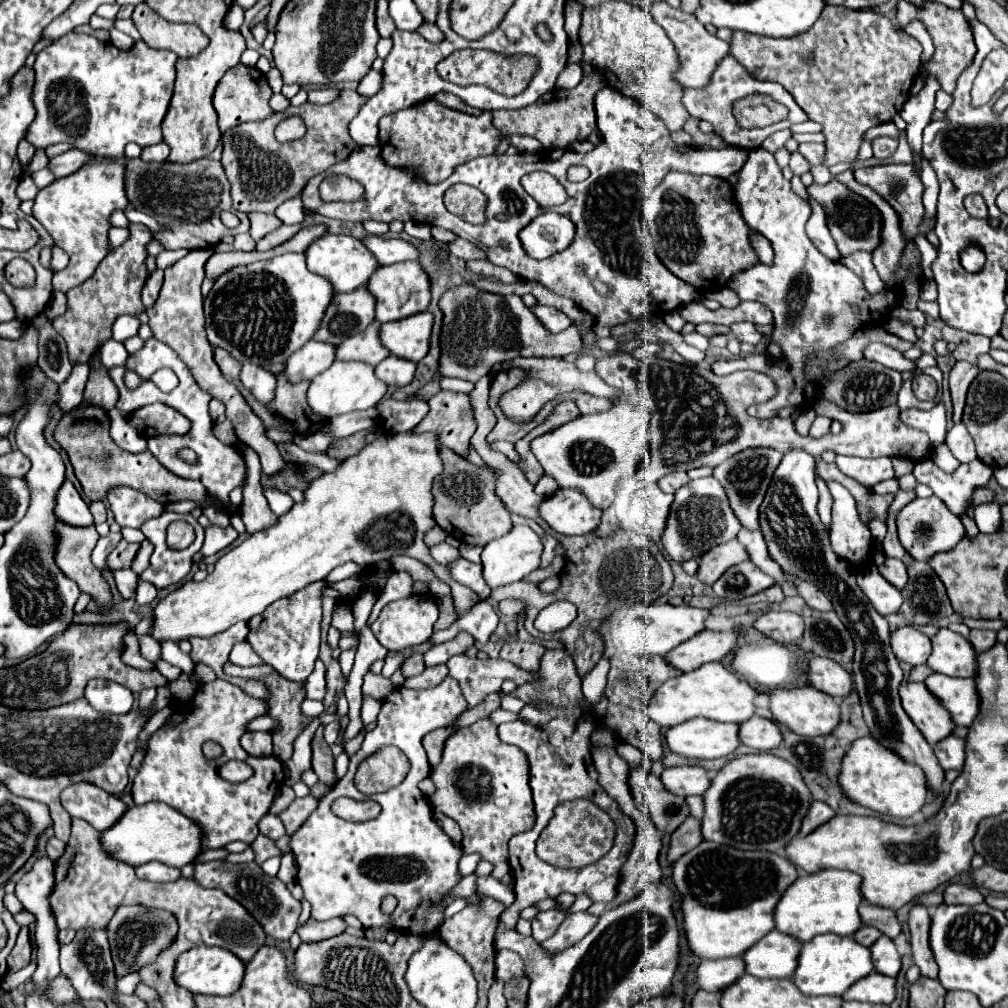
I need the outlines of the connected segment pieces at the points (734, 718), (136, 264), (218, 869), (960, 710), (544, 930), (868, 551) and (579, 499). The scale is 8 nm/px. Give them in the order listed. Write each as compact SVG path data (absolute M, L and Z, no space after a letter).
M708 662L708 664L702 664L698 670L666 680L652 694L648 704L644 704L644 710L662 728L672 728L696 716L710 718L716 722L742 724L754 714L754 704L752 704L754 694L756 692L750 688L748 682L728 672L720 662Z
M128 224L128 240L114 248L96 268L92 278L88 278L80 288L72 288L66 292L68 296L68 308L64 316L58 316L52 320L52 326L56 332L66 340L68 344L68 356L72 362L88 362L88 358L94 354L96 346L106 342L110 338L110 326L120 314L136 316L144 310L140 302L140 290L146 282L148 270L144 266L146 258L146 244L152 240L152 232L146 230L144 224Z
M206 862L206 864L194 864L196 870L196 882L200 882L204 888L220 888L230 898L238 900L252 918L262 924L266 936L286 942L294 930L298 928L300 918L300 902L286 890L286 886L278 878L270 878L262 872L262 868L256 862L248 864L228 864L228 862Z
M930 674L924 684L940 704L948 710L956 726L970 726L980 710L980 698L972 678L950 678L944 674Z
M548 910L548 912L540 912L534 916L532 920L532 937L536 942L542 943L546 938L550 938L556 928L564 922L568 914L560 912L560 910Z
M830 480L826 484L834 498L832 532L830 532L832 550L840 558L848 560L854 568L864 568L870 562L874 550L872 534L858 518L854 496L838 482Z
M560 488L540 504L540 518L564 536L580 536L594 532L600 524L602 510L594 508L584 494Z

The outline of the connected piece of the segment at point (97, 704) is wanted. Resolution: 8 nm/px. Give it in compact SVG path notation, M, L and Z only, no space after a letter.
M100 678L88 682L84 696L94 710L110 714L126 714L134 704L133 693L128 688Z

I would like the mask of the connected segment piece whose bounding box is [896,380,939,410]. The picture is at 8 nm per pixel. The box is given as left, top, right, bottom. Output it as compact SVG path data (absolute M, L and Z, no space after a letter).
M906 380L904 384L902 384L902 388L900 388L900 392L898 392L898 408L900 410L906 410L910 408L917 408L921 410L929 410L930 408L934 407L939 398L935 398L935 401L921 401L914 396L914 392L912 392L912 388L910 388L910 382L912 380Z

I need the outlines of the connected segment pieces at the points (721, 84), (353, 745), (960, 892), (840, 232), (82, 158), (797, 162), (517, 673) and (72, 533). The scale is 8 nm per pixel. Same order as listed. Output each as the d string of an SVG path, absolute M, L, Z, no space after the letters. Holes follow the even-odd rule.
M726 56L724 60L720 60L720 64L716 66L716 72L712 72L712 80L710 84L706 84L704 88L684 88L684 96L682 96L682 104L684 108L688 110L690 116L694 118L702 118L702 120L708 120L712 126L714 126L714 132L718 136L722 136L728 144L732 146L738 146L738 148L744 148L744 150L754 150L754 148L760 148L760 144L764 142L766 136L770 136L772 132L776 130L784 130L784 128L790 128L794 122L804 122L808 120L808 116L804 114L804 110L792 100L792 94L782 86L782 84L776 84L776 82L762 82L762 80L756 80L752 78L738 62L734 56ZM748 94L770 94L772 98L780 100L784 106L788 106L788 116L786 120L778 122L778 124L772 124L772 126L766 126L766 128L754 128L754 130L740 130L736 120L734 120L734 114L732 114L732 102L738 100L738 98L744 98Z
M368 724L366 728L362 728L362 730L360 730L360 734L358 734L356 738L352 738L352 740L346 740L346 742L344 742L344 750L348 752L348 756L352 756L352 754L360 748L362 738L364 738L364 732L366 732L366 730L372 730L372 728L374 728L374 724Z
M950 884L944 890L944 904L980 904L984 894L978 888L964 886L964 884Z
M830 180L824 186L812 184L812 186L808 186L808 194L826 208L828 228L840 250L840 258L852 256L852 252L858 252L858 250L874 252L880 246L882 216L880 216L878 208L874 208L874 204L868 202L864 196L848 196L848 188L844 184L840 184L838 180Z
M68 150L64 154L58 154L54 158L50 158L48 162L48 170L56 176L56 178L62 178L62 176L68 176L72 172L76 172L82 164L88 162L88 154L80 152L80 150Z
M796 151L791 154L789 167L796 176L802 176L804 172L808 172L808 160L804 160L804 156Z
M456 654L446 662L450 676L458 680L464 698L468 700L468 708L474 708L480 704L490 692L498 692L500 684L504 680L514 680L516 684L524 684L536 678L536 674L524 672L518 666L506 662L506 660L480 660L470 658L466 654Z
M56 520L56 534L58 534L58 538L56 538L56 554L54 554L54 560L56 560L58 568L64 572L64 576L68 576L70 580L74 580L78 584L80 592L90 594L100 608L102 606L110 606L114 602L110 584L104 580L102 572L90 560L92 548L98 542L98 532L96 532L94 524L92 526L84 526L84 528L76 528L76 526L64 524L62 520Z

